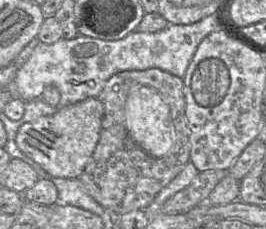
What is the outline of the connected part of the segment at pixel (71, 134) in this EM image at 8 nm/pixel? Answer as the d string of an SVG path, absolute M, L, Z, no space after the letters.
M87 98L58 109L53 115L23 124L17 132L16 144L49 175L78 179L99 141L103 116L104 107L98 98Z

